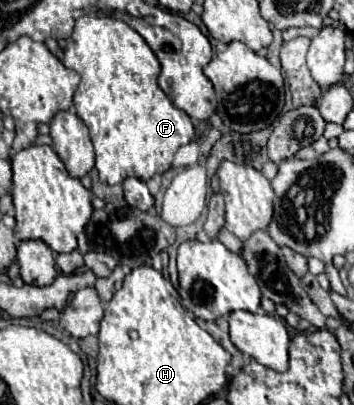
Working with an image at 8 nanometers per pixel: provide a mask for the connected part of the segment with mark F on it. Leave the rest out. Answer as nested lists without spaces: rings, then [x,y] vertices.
[[[111,16],[77,18],[75,30],[67,38],[63,64],[81,76],[73,104],[91,132],[103,184],[121,184],[129,176],[147,182],[153,174],[167,172],[175,150],[193,140],[191,118],[173,106],[157,84],[161,72],[157,56],[125,22]]]

